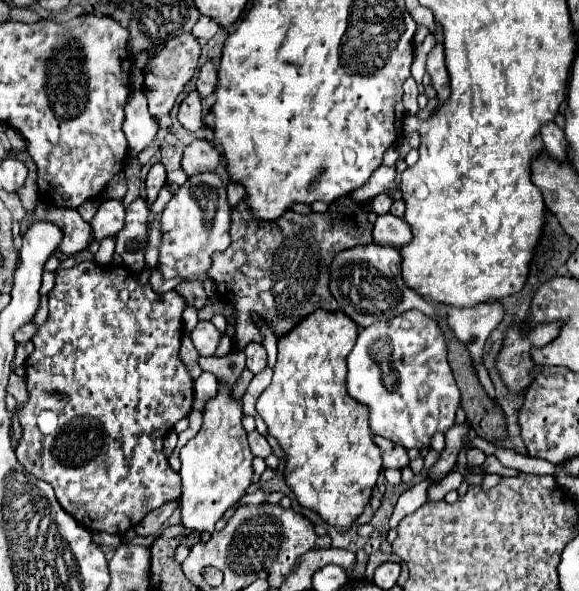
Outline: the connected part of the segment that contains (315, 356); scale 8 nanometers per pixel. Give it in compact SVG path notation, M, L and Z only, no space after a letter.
M314 311L314 315L302 319L302 323L294 327L294 331L288 331L278 339L274 379L256 401L258 415L268 425L270 435L278 439L278 443L286 451L288 461L284 475L286 483L296 493L298 503L320 513L322 519L326 519L340 531L346 531L362 513L382 469L380 449L372 441L374 435L368 421L370 413L366 411L366 407L362 407L362 403L346 395L346 355L350 353L350 347L354 347L356 337L358 325L352 319L346 319L342 311Z

